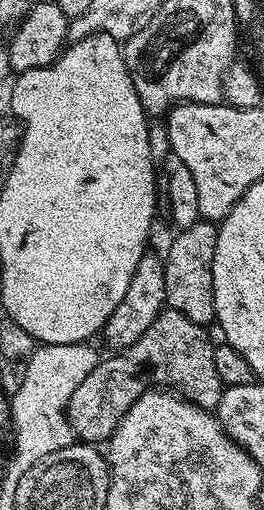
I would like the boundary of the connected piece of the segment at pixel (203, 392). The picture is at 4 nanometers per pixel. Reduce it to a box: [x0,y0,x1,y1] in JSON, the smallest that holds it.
[67,311,226,443]

